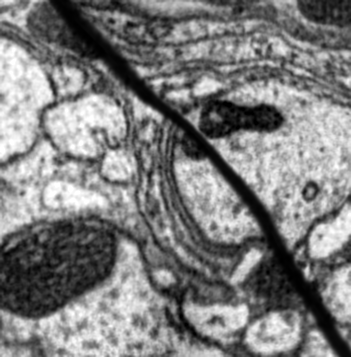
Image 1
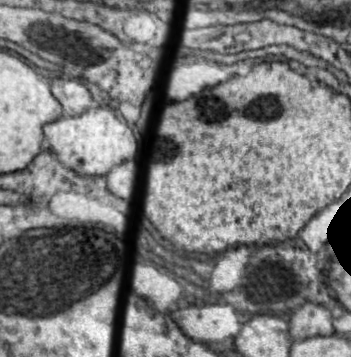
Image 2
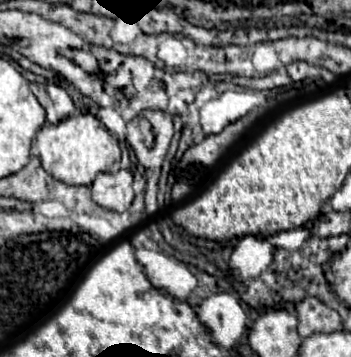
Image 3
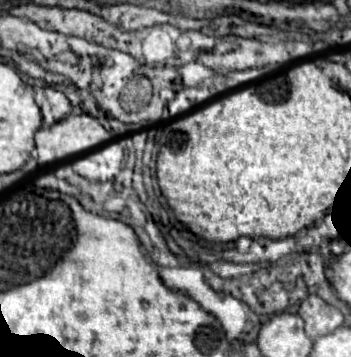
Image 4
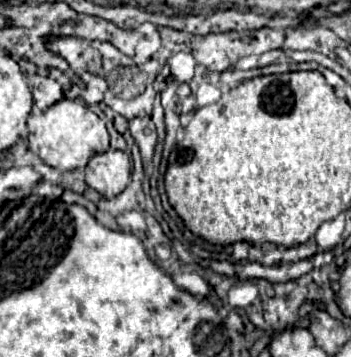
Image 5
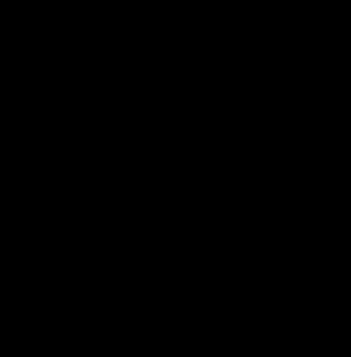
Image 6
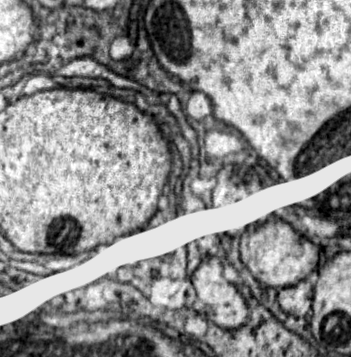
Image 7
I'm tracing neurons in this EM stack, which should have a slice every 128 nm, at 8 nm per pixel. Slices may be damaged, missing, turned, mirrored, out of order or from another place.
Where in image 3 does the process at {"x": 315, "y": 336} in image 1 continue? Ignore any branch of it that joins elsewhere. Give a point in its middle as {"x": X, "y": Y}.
{"x": 336, "y": 353}

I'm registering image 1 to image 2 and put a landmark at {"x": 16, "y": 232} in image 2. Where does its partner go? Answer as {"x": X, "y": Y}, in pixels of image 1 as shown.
{"x": 13, "y": 221}

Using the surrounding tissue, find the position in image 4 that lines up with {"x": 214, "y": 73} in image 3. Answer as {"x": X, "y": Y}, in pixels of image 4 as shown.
{"x": 204, "y": 62}

